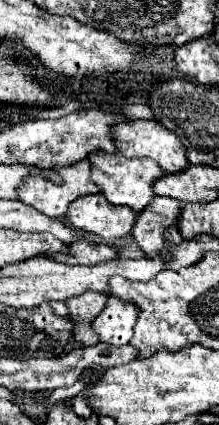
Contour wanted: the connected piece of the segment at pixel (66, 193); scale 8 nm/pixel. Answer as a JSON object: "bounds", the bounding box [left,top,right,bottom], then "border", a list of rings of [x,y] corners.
{"bounds":[17,160,101,218],"border":[[[83,160],[73,166],[55,168],[61,182],[53,182],[41,174],[29,174],[21,182],[21,188],[17,188],[17,194],[27,204],[33,204],[33,208],[39,212],[51,218],[63,218],[67,214],[67,206],[75,198],[101,192],[91,180],[89,166],[89,160]]]}

